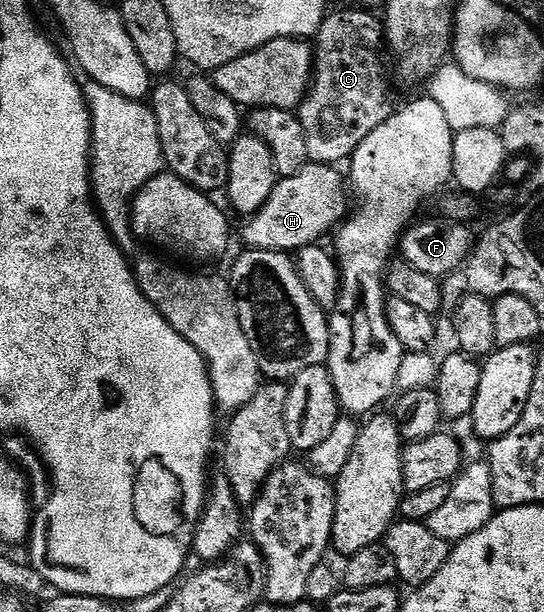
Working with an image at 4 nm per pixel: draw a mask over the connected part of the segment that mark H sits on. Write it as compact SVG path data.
M307 163L300 171L296 171L296 175L281 178L272 195L268 195L268 203L264 203L264 207L260 207L260 211L256 211L253 217L245 218L246 226L242 229L242 237L247 241L245 244L251 249L293 254L309 245L319 244L325 233L333 234L348 213L348 208L346 209L348 185L343 174L341 177L338 172L339 170L333 165Z

